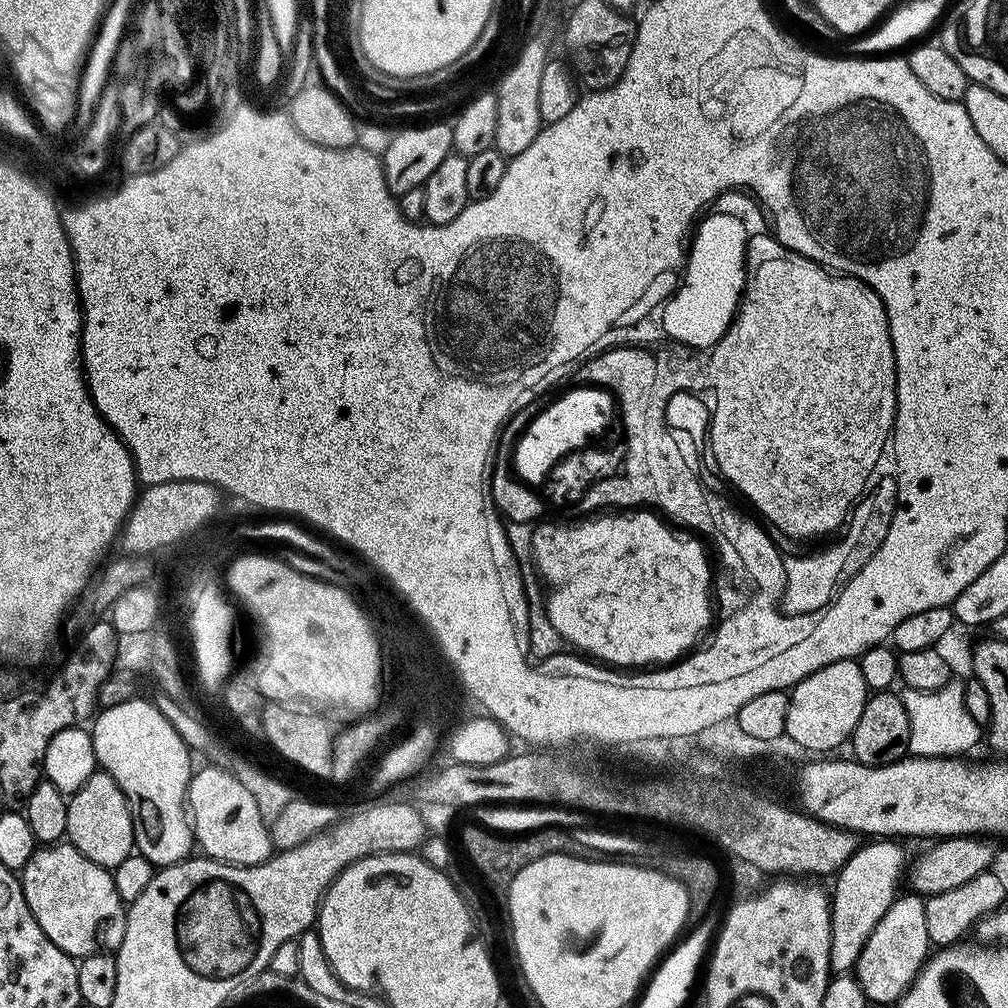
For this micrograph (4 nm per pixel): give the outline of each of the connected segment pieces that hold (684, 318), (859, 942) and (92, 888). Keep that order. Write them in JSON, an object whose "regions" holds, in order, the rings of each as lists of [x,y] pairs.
{"regions":[[[[733,213],[729,217],[713,217],[712,220],[702,222],[698,228],[699,239],[694,242],[692,265],[686,274],[687,283],[684,290],[672,301],[667,308],[665,324],[673,336],[680,337],[686,346],[698,349],[711,349],[725,335],[727,329],[735,319],[739,308],[745,281],[745,254],[748,248],[748,239],[744,230],[744,221],[739,215]]],[[[876,838],[864,843],[857,847],[855,854],[840,869],[835,877],[836,893],[833,891],[830,896],[832,941],[828,967],[836,974],[848,974],[855,969],[864,944],[870,938],[874,926],[878,926],[886,910],[890,910],[898,898],[900,882],[902,886],[906,876],[904,848],[900,845],[903,843],[892,838]]],[[[73,844],[37,847],[22,870],[24,897],[42,930],[73,958],[119,949],[124,940],[126,900],[116,889],[115,875],[90,862]]]]}

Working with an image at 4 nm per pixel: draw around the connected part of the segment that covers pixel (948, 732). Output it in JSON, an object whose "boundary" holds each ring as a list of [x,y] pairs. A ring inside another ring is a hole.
{"boundary":[[[950,682],[937,692],[917,692],[907,701],[912,717],[912,734],[908,743],[909,751],[918,756],[947,756],[949,758],[968,754],[976,743],[982,740],[982,725],[970,718],[966,710],[964,684]]]}

